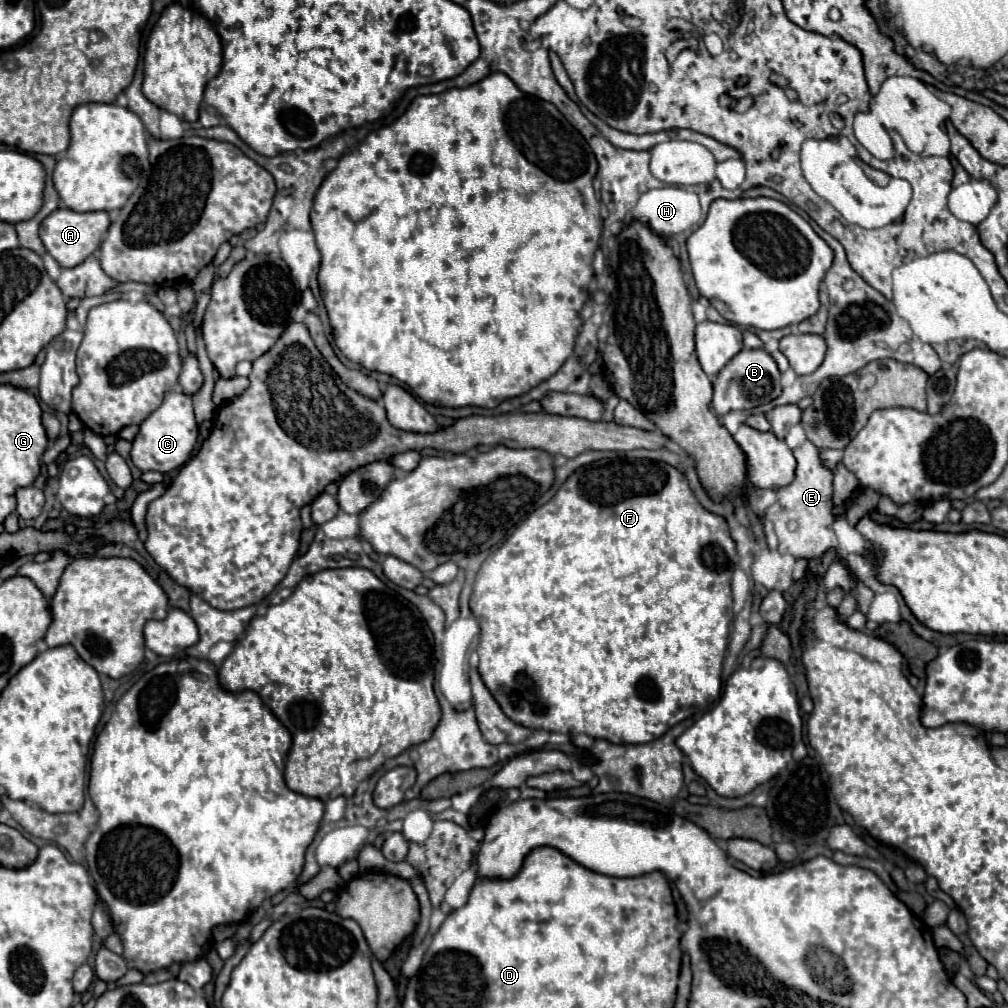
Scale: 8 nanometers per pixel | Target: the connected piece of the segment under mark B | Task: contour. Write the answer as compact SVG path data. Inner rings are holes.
M743 349L743 353L737 353L723 367L723 373L719 373L719 377L713 379L711 409L717 415L725 415L729 411L749 411L757 405L769 403L771 399L781 395L779 379L781 373L775 365L775 359L765 349Z

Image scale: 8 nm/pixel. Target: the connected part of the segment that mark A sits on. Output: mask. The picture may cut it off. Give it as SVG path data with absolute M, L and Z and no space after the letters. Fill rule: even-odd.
M67 207L55 209L51 215L47 215L41 223L41 239L45 249L55 257L55 261L61 267L75 267L83 263L89 255L95 253L95 249L101 245L105 231L109 227L109 215L107 211L99 213L75 213Z

